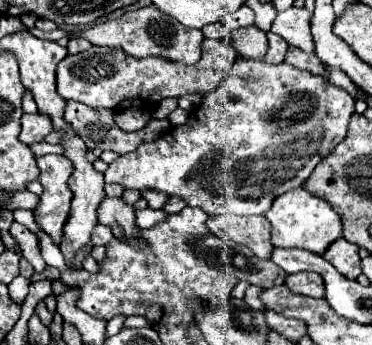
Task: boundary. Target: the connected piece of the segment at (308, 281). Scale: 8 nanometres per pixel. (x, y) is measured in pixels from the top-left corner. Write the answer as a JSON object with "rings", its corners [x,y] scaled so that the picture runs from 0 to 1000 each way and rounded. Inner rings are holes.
{"rings":[[[844,788],[780,794],[769,806],[769,823],[796,852],[817,852],[833,864],[871,864],[871,812],[860,806],[860,794]]]}

